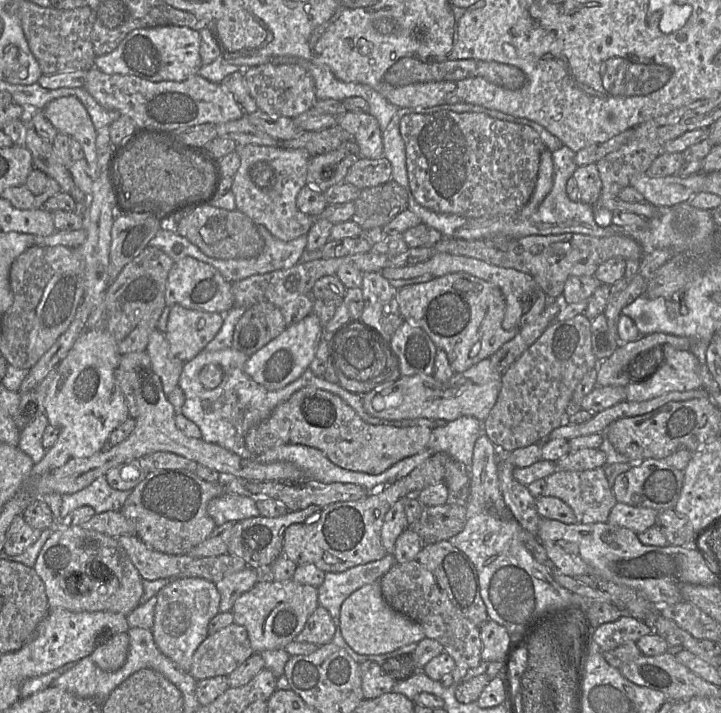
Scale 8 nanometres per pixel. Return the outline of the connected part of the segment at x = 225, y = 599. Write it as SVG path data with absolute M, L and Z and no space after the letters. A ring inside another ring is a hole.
M249 566L216 582L215 585L220 594L219 611L231 611L235 601L252 589L257 582L257 570Z

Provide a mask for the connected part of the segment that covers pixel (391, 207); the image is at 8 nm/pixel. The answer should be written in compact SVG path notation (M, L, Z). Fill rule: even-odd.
M389 181L361 191L354 201L355 212L351 220L364 232L389 224L400 213L409 208L409 198L404 187Z

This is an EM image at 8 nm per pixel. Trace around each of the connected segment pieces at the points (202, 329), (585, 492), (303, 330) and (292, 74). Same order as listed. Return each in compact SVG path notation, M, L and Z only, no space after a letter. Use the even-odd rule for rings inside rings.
M179 304L170 307L166 338L172 355L183 362L193 359L202 352L223 325L224 314L184 308Z
M603 467L585 471L555 471L546 478L542 496L556 497L573 510L577 523L606 523L617 500L612 492Z
M312 312L299 322L287 326L280 335L251 355L244 364L244 371L268 390L281 389L298 379L309 368L323 337L324 326Z
M266 62L245 68L244 79L250 96L254 99L258 110L269 115L295 118L310 110L318 101L315 82L312 75L297 64L274 64Z

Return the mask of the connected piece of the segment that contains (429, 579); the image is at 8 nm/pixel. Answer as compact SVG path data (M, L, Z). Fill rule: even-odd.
M419 561L395 563L380 579L381 592L386 603L423 628L427 638L439 642L456 664L477 667L481 660L482 641L479 627L465 618L438 586L433 574Z

